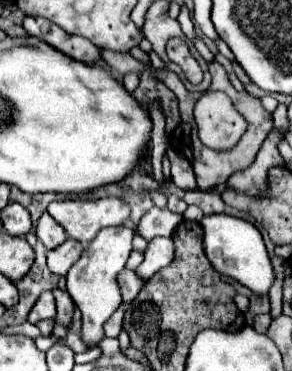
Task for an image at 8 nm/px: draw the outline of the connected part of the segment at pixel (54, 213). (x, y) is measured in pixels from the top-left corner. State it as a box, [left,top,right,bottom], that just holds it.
[48,198,130,244]

